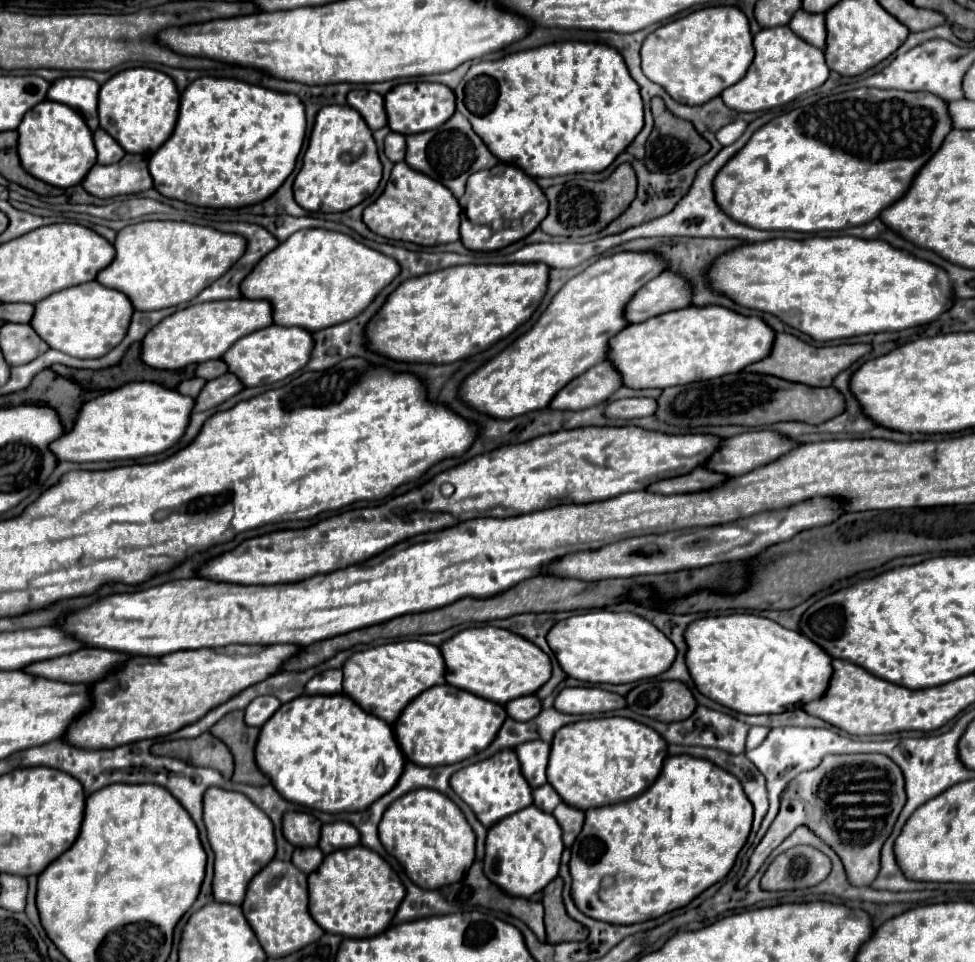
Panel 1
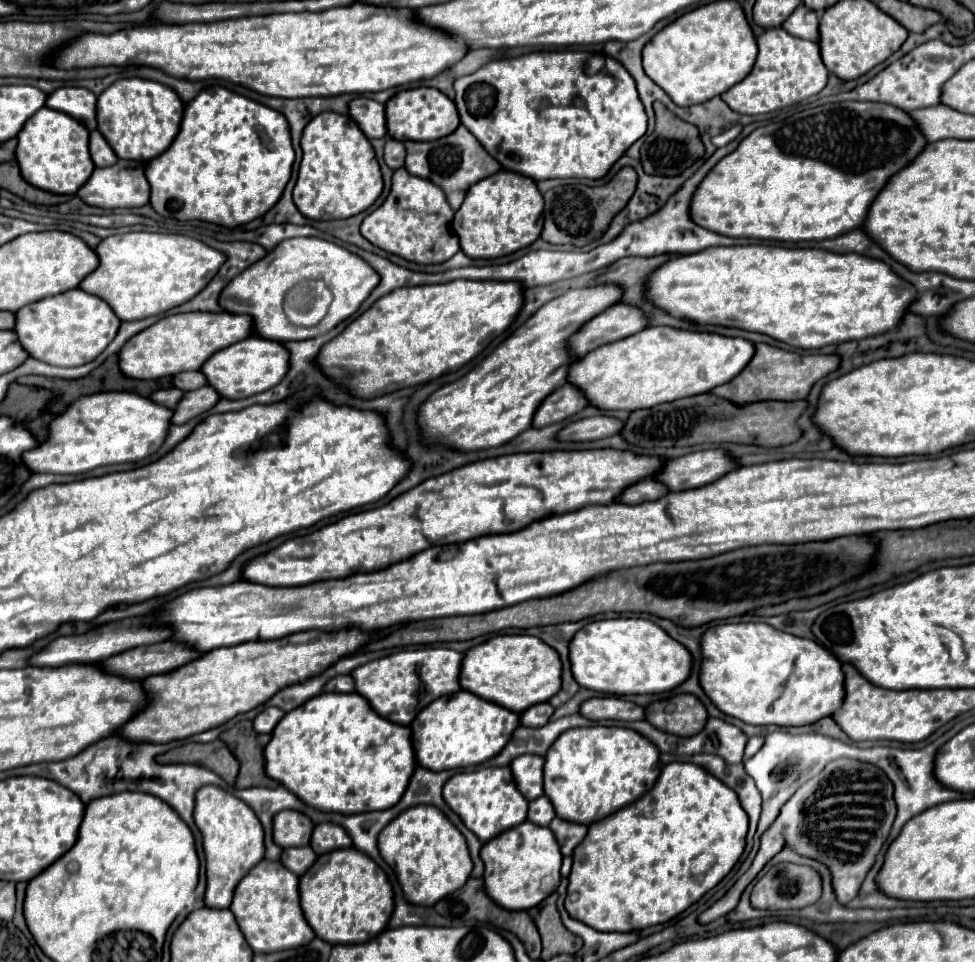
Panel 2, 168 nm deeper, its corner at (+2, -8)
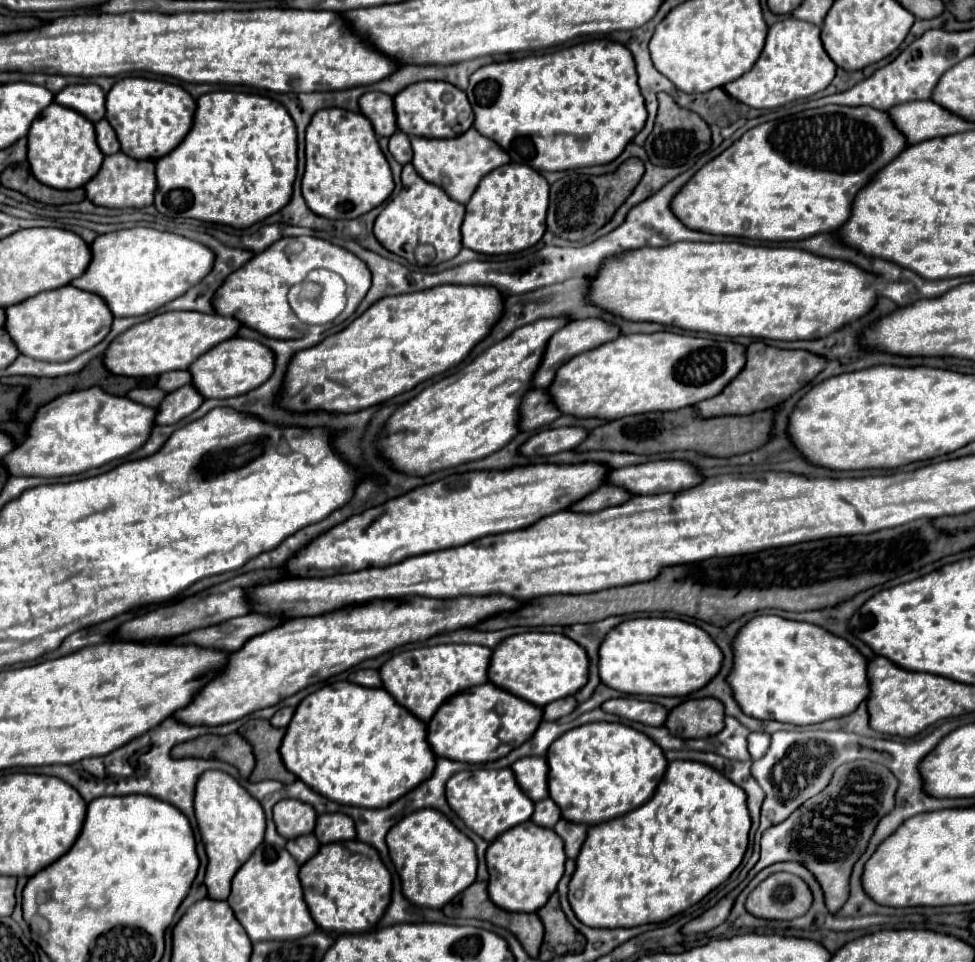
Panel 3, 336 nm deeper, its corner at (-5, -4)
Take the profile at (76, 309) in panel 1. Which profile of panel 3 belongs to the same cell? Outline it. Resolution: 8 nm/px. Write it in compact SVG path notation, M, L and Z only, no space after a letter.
M73 286L47 290L23 304L13 304L5 308L5 316L3 328L9 332L11 340L15 340L19 352L45 362L65 362L93 348L109 334L113 322L113 314L103 298Z

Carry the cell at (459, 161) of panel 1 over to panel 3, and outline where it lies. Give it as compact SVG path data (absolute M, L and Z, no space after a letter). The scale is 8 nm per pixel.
M475 128L467 130L465 134L457 138L447 138L447 140L437 140L437 138L421 138L421 136L411 136L411 146L413 146L413 166L417 172L431 184L439 184L453 200L467 204L471 194L477 190L479 182L483 176L487 176L491 170L511 162L507 152L499 148L491 138L479 134Z

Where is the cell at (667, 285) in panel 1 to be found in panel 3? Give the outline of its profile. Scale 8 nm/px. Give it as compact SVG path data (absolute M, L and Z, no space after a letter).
M599 318L591 320L579 320L567 324L567 328L561 328L551 338L551 344L547 344L547 352L543 356L543 368L535 372L535 388L547 388L553 382L553 376L559 366L563 366L573 356L593 350L609 340L615 340L619 336L619 330L605 324Z

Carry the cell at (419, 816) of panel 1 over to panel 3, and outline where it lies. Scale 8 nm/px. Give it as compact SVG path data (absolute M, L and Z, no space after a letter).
M431 808L413 812L395 824L387 834L387 846L395 870L401 876L401 892L411 904L439 910L475 882L475 844Z

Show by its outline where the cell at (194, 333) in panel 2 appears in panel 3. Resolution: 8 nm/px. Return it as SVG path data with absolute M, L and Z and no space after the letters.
M163 312L145 322L139 322L119 334L105 350L103 364L111 374L119 376L157 376L171 370L187 370L209 348L237 334L239 322L219 314L199 312Z

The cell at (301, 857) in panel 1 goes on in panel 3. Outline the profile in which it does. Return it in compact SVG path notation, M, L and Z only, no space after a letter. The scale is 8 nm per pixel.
M297 836L295 840L287 842L287 850L289 854L297 860L297 864L305 864L309 858L313 858L319 850L319 842L315 840L315 836Z

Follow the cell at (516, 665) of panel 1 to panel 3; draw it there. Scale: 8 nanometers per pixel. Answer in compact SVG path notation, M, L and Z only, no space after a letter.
M525 632L503 640L489 664L489 680L503 686L507 692L537 704L551 704L551 700L577 694L589 680L589 656L583 646L569 640L565 634Z

